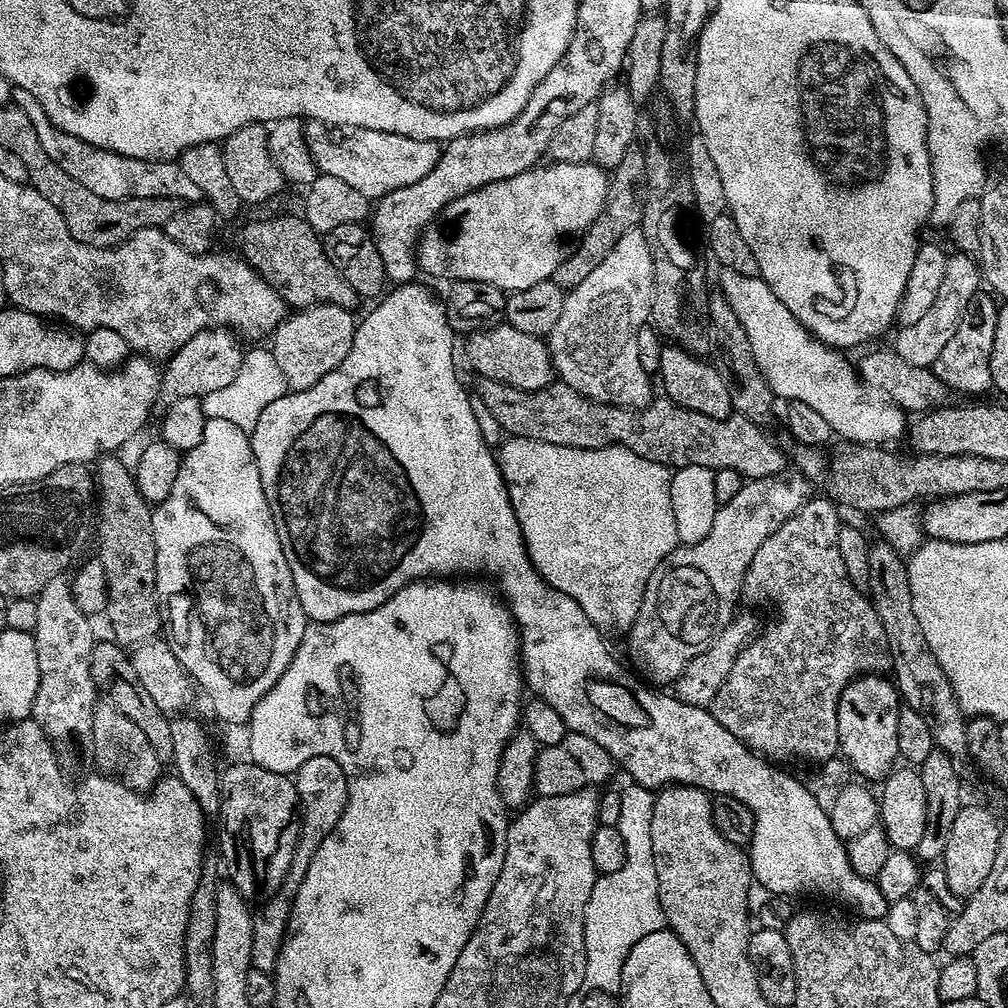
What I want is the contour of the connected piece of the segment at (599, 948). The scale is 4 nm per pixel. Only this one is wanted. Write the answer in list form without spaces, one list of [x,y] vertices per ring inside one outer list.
[[[628,782],[625,788],[619,789],[622,804],[618,813],[616,829],[622,834],[622,846],[626,846],[626,858],[614,874],[597,875],[594,890],[590,890],[590,898],[584,911],[584,941],[586,942],[586,974],[584,988],[588,992],[619,993],[622,985],[620,975],[624,969],[626,958],[634,946],[646,934],[663,932],[666,928],[664,911],[658,898],[658,874],[654,874],[654,849],[650,842],[650,814],[656,801],[653,789],[643,788],[635,782]]]

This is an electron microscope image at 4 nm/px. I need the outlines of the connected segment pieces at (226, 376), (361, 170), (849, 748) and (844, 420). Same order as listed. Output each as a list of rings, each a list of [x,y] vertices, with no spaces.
[[[207,328],[204,332],[194,334],[186,346],[182,346],[172,356],[167,357],[160,377],[159,399],[165,405],[173,404],[178,398],[199,396],[203,398],[214,390],[234,380],[234,374],[244,361],[245,349],[240,348],[241,341],[235,332],[226,328]]]
[[[318,120],[305,123],[304,137],[312,161],[323,175],[348,183],[370,202],[390,194],[390,190],[398,190],[426,178],[426,174],[438,166],[442,151],[441,145],[434,140],[415,140],[406,138],[406,134],[366,130],[362,126],[332,126],[325,130]]]
[[[865,674],[857,676],[842,690],[838,702],[839,755],[848,759],[848,764],[865,781],[883,781],[900,760],[898,750],[898,714],[902,707],[900,693],[887,675]]]
[[[720,268],[718,274],[719,291],[730,310],[738,316],[742,330],[746,330],[754,362],[770,386],[773,397],[780,399],[781,396],[784,402],[806,402],[811,409],[822,414],[832,433],[837,437],[840,435],[844,442],[888,446],[903,432],[905,435],[905,409],[874,386],[865,384],[853,361],[851,364],[843,351],[831,348],[806,331],[798,318],[794,318],[778,298],[774,298],[764,280],[759,276],[743,276],[738,274],[738,270],[729,268]]]

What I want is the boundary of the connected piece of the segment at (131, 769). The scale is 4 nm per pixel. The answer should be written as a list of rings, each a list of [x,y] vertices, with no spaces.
[[[104,702],[92,713],[92,756],[101,773],[111,774],[113,777],[124,781],[135,792],[151,793],[162,775],[162,761],[158,754],[154,754],[154,746],[150,746],[150,740],[126,714],[122,714],[111,703]]]

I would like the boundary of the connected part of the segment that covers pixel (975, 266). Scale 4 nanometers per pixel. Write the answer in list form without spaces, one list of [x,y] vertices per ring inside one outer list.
[[[968,254],[949,255],[942,283],[938,289],[938,298],[934,298],[930,310],[926,310],[926,315],[919,322],[914,322],[914,326],[906,326],[897,331],[894,351],[902,358],[906,358],[906,362],[931,368],[938,354],[942,354],[946,342],[954,338],[954,330],[958,326],[958,318],[962,318],[962,310],[966,310],[966,302],[970,302],[970,298],[974,298],[974,294],[981,291],[981,288],[982,273],[979,263]]]

